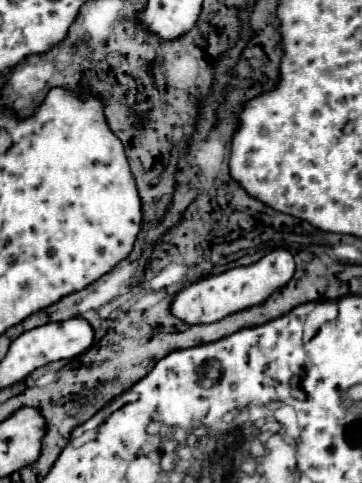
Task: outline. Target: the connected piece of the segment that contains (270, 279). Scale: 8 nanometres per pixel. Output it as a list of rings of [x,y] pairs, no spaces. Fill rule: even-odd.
[[[274,249],[251,266],[233,268],[233,270],[227,270],[217,276],[201,278],[197,282],[193,282],[191,286],[183,288],[175,296],[175,300],[171,304],[171,312],[177,318],[185,320],[187,324],[217,322],[229,314],[263,304],[277,288],[283,288],[291,280],[295,267],[293,255],[288,250]]]

